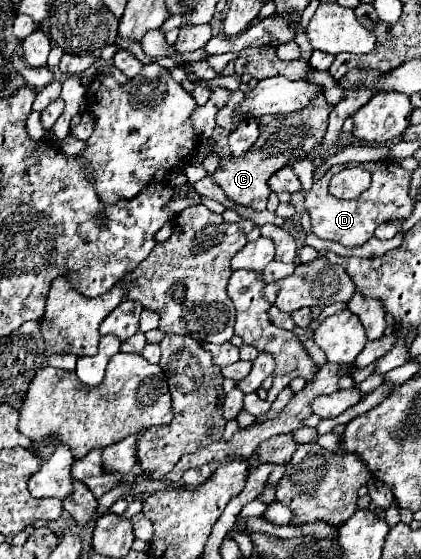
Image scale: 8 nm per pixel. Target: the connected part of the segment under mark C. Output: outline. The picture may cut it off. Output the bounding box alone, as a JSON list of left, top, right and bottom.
[213,96,331,210]

